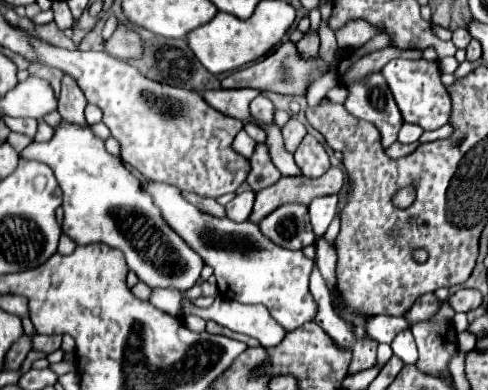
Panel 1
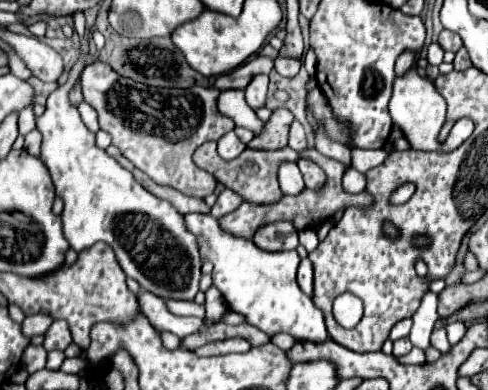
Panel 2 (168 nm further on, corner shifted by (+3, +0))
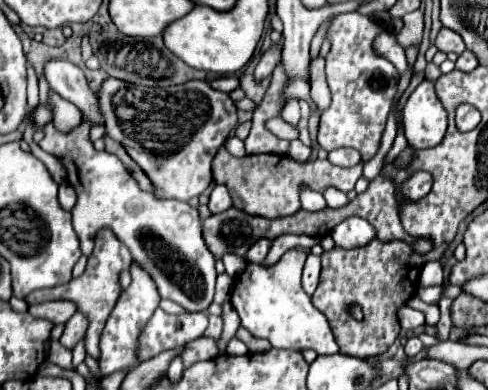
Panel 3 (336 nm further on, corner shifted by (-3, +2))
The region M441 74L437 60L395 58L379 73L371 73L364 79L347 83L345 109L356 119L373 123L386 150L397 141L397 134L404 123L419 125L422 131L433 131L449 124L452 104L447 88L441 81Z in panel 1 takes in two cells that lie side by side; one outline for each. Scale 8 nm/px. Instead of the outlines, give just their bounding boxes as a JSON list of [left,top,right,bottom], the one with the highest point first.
[[380,58,451,131],[344,72,404,149]]

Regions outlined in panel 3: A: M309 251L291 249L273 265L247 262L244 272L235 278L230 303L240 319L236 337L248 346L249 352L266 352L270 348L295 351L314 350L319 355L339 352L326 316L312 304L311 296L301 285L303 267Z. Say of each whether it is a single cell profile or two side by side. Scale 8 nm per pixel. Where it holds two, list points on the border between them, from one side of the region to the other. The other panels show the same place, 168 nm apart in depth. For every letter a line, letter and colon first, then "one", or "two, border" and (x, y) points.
A: two, border (241, 327), (253, 336), (264, 338), (272, 347)

